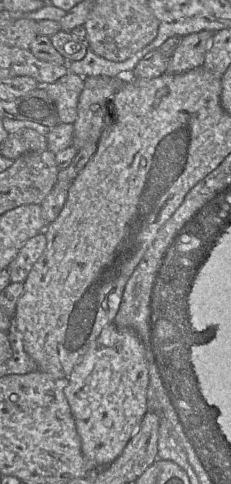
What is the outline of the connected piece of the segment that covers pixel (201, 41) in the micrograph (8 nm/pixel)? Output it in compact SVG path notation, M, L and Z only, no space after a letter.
M201 31L183 37L169 58L166 73L179 74L202 67L214 33Z

